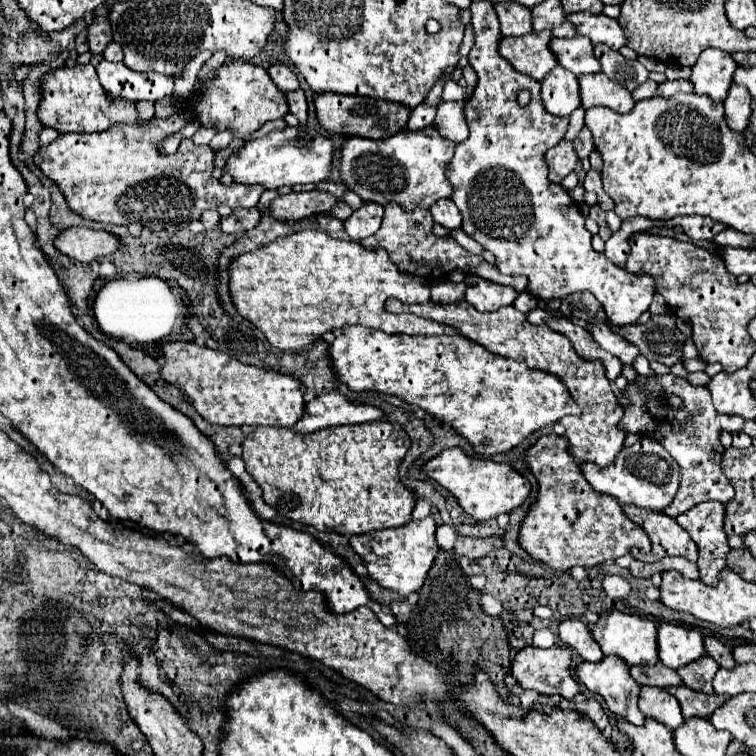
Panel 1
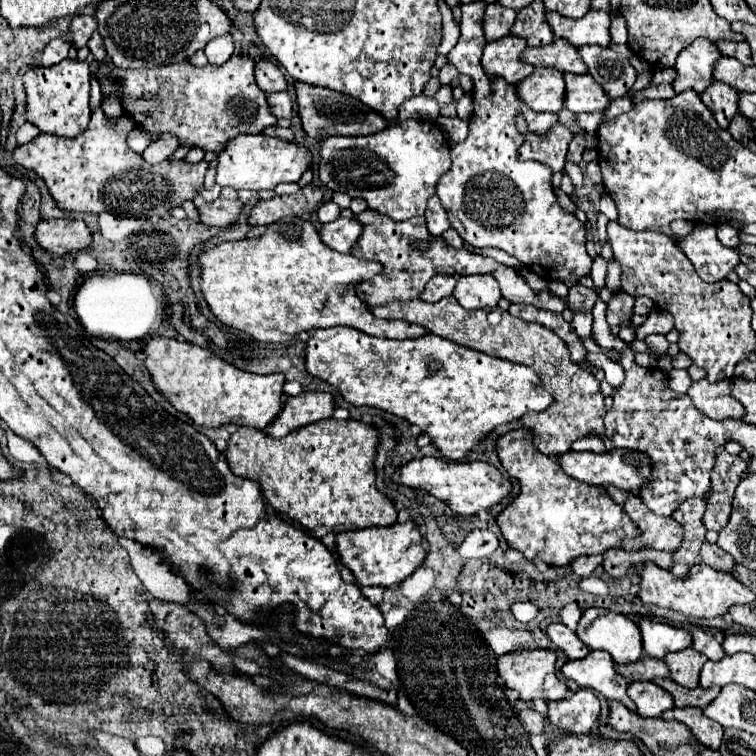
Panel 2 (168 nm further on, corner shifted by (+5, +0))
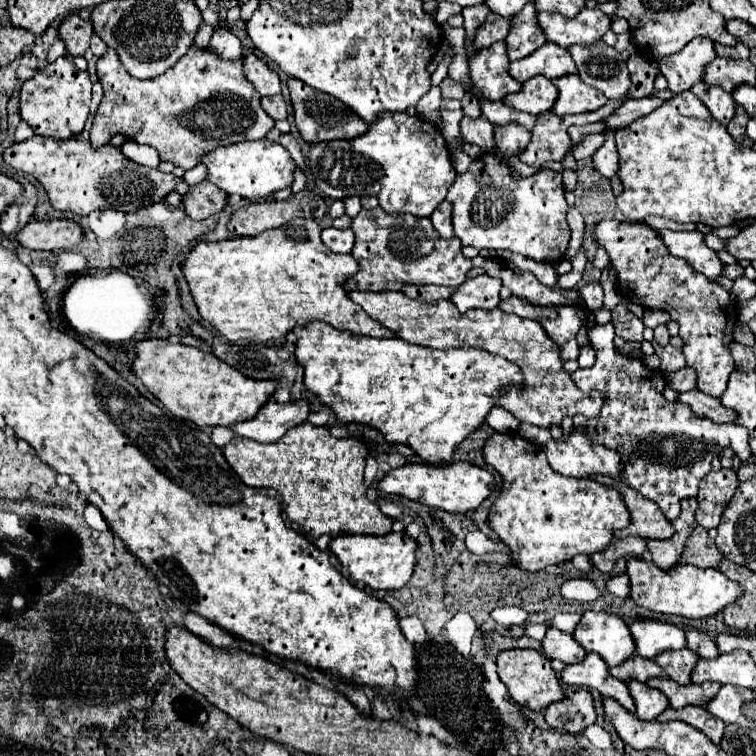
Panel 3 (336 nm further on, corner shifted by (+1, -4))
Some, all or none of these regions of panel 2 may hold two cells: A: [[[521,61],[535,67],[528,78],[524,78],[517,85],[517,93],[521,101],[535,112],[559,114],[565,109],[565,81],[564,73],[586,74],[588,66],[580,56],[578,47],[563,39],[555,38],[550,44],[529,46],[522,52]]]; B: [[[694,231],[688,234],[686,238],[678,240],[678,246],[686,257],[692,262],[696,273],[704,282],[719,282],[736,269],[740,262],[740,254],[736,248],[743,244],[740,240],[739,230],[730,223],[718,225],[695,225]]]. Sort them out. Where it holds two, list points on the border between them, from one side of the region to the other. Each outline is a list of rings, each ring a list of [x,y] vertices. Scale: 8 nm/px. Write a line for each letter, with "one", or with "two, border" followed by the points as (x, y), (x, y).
A: two, border (535, 67), (550, 66), (559, 69), (563, 73)
B: two, border (717, 227), (716, 236), (726, 246), (735, 249)

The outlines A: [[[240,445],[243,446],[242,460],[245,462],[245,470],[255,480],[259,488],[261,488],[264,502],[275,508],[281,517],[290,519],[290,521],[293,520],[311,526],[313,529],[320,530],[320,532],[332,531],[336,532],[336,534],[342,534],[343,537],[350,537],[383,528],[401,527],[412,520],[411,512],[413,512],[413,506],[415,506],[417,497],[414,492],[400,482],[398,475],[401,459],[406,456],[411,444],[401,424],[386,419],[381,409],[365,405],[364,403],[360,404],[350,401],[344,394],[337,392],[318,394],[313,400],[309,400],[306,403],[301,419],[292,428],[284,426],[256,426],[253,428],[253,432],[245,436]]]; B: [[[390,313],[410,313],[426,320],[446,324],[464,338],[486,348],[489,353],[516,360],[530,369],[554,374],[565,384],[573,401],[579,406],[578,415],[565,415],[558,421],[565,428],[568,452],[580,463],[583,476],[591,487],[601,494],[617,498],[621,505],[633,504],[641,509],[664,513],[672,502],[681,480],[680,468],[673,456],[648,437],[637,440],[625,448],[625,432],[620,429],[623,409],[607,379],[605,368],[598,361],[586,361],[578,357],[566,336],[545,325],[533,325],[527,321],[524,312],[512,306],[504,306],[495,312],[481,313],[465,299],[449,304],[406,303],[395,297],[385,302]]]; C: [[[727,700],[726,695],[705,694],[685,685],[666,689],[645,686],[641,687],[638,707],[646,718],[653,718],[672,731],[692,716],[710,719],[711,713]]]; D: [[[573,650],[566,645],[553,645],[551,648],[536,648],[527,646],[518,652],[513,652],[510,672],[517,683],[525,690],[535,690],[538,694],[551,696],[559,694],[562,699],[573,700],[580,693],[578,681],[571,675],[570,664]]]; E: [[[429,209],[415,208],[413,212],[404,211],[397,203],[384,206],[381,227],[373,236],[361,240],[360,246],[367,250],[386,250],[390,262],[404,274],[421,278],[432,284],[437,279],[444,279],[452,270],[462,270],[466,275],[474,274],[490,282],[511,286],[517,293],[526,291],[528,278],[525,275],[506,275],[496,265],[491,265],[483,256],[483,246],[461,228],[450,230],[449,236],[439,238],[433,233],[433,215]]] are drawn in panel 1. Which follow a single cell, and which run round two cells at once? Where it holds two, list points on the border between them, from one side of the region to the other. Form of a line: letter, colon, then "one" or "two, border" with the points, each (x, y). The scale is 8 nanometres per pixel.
A: two, border (384, 418), (362, 423), (338, 424), (316, 429), (308, 433), (296, 433), (292, 428)
B: two, border (624, 447), (609, 465), (602, 466), (592, 461), (580, 463)
C: two, border (665, 689), (678, 702), (681, 715), (684, 718)
D: one
E: two, border (449, 236), (452, 236), (472, 253), (480, 255)

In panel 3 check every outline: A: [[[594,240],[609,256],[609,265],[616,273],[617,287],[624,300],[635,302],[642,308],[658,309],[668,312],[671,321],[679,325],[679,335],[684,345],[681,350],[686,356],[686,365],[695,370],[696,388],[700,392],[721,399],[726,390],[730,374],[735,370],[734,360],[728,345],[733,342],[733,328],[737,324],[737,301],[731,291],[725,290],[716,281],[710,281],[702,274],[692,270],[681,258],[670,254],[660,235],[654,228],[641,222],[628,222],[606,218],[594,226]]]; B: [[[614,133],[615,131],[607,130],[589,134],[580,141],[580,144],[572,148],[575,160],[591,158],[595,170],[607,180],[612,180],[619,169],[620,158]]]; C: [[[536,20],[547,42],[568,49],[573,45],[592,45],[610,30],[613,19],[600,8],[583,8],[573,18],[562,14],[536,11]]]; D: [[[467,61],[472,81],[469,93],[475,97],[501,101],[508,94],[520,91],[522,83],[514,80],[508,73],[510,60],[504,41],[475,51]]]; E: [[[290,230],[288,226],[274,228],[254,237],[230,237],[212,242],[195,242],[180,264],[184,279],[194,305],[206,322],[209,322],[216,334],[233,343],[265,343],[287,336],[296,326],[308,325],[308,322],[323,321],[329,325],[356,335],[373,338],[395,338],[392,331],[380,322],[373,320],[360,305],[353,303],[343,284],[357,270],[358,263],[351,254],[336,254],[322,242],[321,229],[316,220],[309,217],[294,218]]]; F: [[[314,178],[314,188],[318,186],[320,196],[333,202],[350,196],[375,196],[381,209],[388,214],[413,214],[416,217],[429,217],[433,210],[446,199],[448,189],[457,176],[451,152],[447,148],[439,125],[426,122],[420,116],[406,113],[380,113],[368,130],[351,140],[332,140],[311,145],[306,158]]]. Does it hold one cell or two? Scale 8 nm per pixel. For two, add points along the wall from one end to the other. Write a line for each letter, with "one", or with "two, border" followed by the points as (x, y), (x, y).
A: one
B: two, border (604, 132), (603, 143), (591, 157)
C: one
D: one
E: one
F: one

